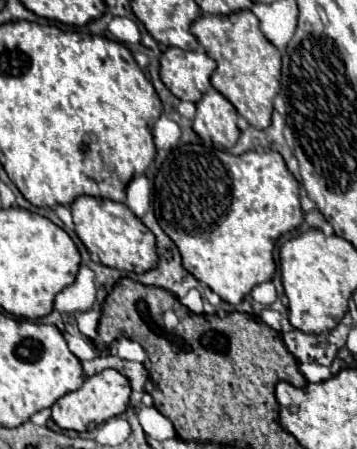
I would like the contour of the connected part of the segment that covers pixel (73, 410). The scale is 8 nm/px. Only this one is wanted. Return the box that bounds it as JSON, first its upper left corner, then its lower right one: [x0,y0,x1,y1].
[51,369,131,433]

